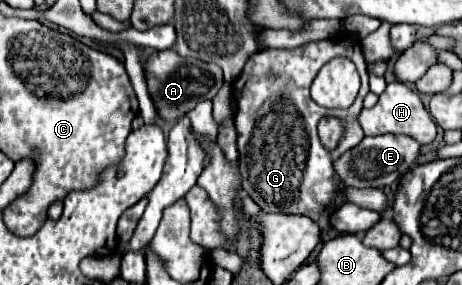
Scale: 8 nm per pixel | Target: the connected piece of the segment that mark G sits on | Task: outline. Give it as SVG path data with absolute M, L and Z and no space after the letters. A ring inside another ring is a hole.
M353 36L341 38L341 42L309 42L299 48L269 48L253 54L241 72L241 78L233 84L233 98L235 98L235 128L237 128L237 148L239 148L239 170L243 178L243 190L253 198L253 202L263 212L277 212L277 214L293 214L293 216L309 216L311 212L321 214L329 208L335 198L345 190L343 180L337 176L333 162L341 158L347 150L357 146L363 140L363 130L357 124L357 114L363 108L363 98L369 92L369 76L367 76L367 62L361 58L361 44ZM343 56L349 58L361 76L361 90L357 100L347 110L329 110L315 104L309 96L311 80L317 76L319 68L329 60ZM323 116L337 116L347 120L347 130L339 146L329 152L321 146L317 136L317 122Z

